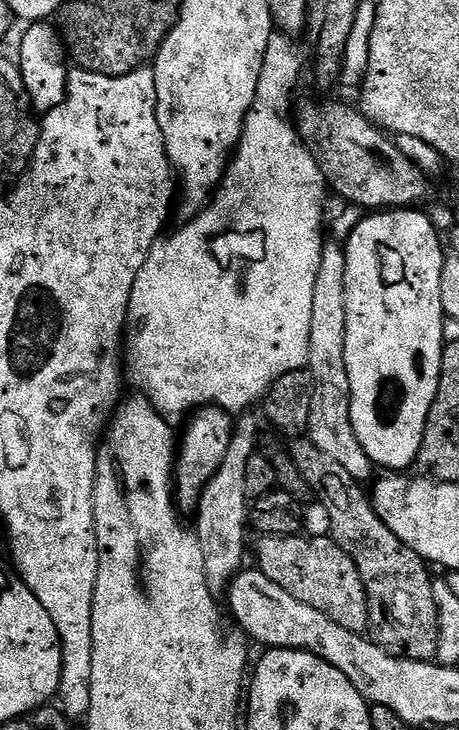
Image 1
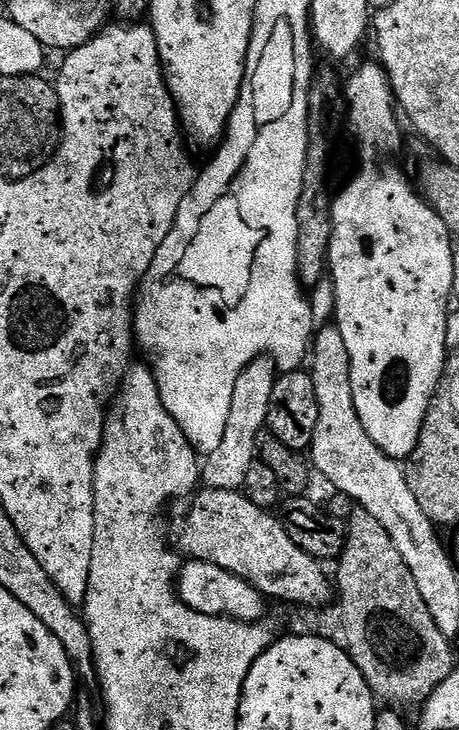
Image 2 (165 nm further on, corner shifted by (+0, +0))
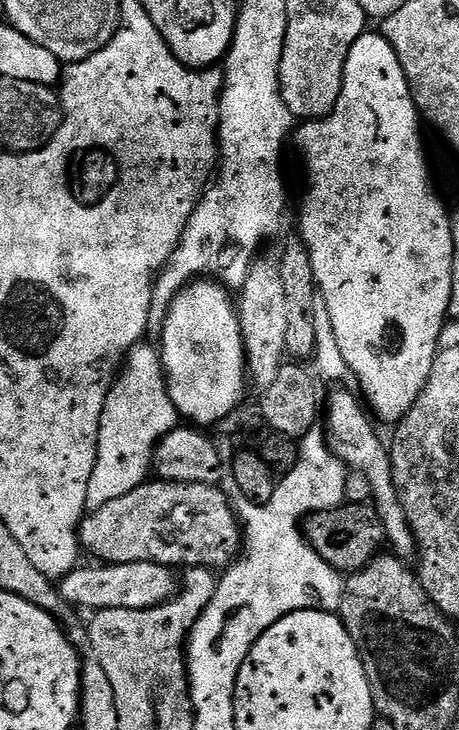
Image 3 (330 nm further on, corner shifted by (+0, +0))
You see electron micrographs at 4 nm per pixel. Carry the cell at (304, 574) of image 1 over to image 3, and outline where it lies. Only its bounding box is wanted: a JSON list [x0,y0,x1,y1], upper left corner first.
[80,478,240,570]

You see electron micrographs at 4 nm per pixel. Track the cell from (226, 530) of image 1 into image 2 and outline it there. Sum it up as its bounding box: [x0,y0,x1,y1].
[202,356,277,492]

